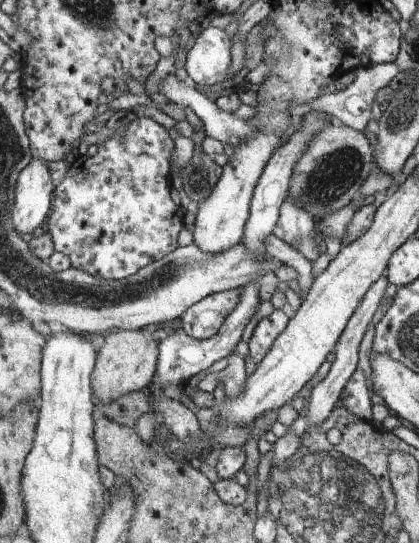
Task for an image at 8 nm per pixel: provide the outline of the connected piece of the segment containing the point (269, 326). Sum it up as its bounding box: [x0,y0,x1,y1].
[249,311,287,366]

